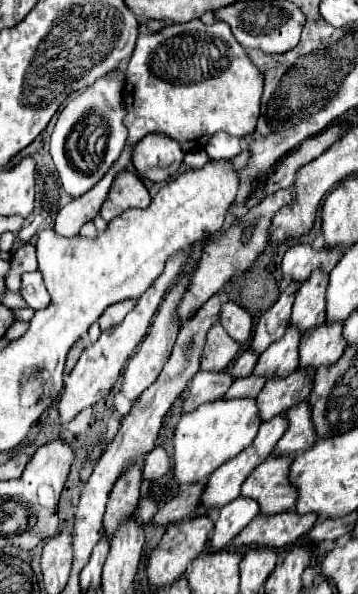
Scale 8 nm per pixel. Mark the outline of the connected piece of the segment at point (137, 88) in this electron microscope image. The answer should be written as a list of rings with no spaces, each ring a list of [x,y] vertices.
[[[190,21],[190,23],[176,23],[160,33],[154,35],[140,35],[136,41],[136,49],[128,61],[126,67],[126,87],[124,87],[124,105],[126,105],[126,117],[124,125],[128,129],[128,141],[120,155],[120,159],[110,167],[110,171],[82,197],[72,199],[66,207],[62,207],[56,215],[56,233],[64,237],[78,235],[80,227],[88,221],[92,221],[98,215],[98,209],[102,207],[102,201],[106,201],[106,193],[110,193],[110,185],[114,183],[114,177],[130,165],[130,157],[134,151],[134,145],[146,137],[148,133],[162,133],[172,137],[182,145],[184,151],[192,151],[200,147],[200,139],[210,139],[218,131],[226,131],[236,137],[250,135],[256,129],[258,113],[260,113],[260,99],[264,91],[264,75],[252,65],[248,59],[248,53],[242,45],[238,45],[236,37],[230,33],[230,25],[226,23],[214,23],[204,25],[202,21]]]

